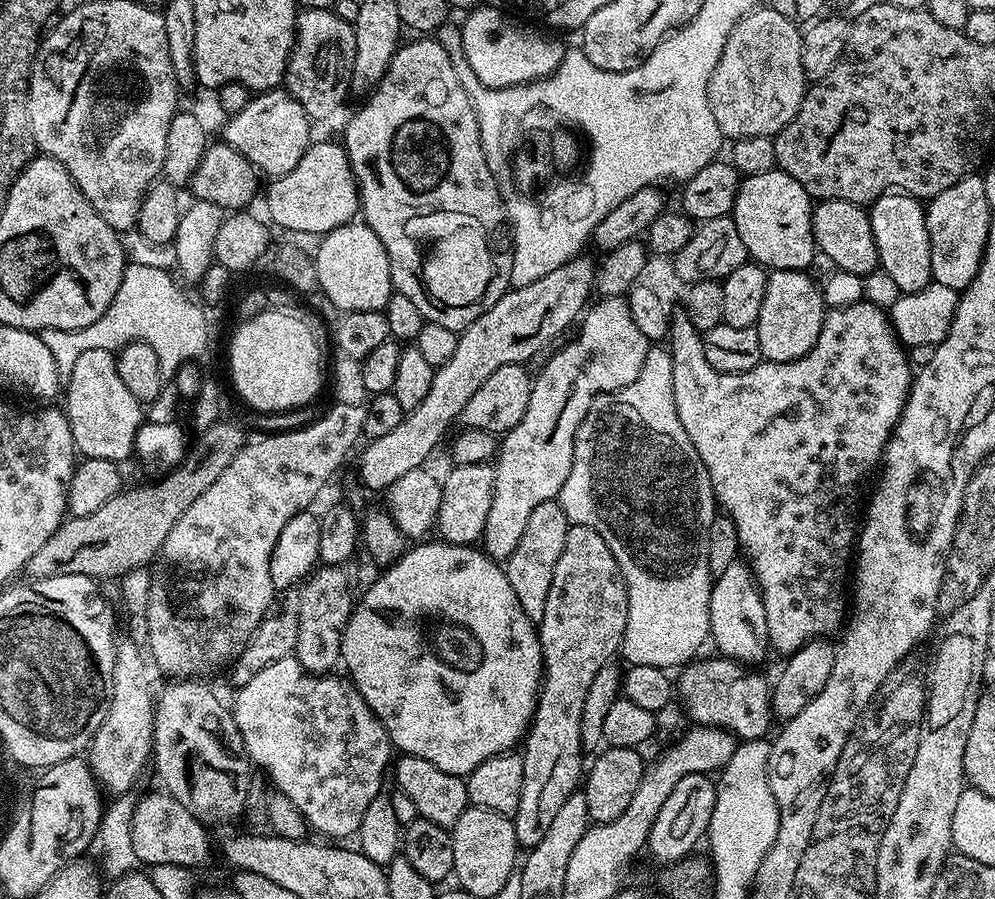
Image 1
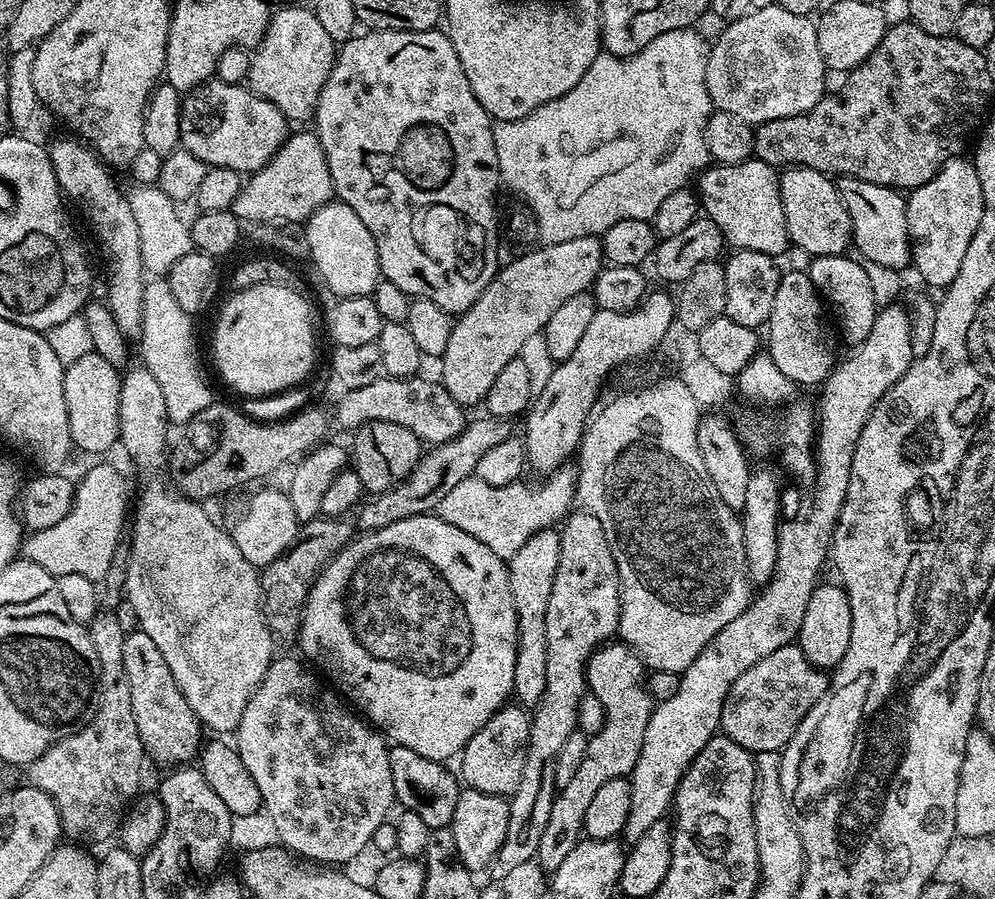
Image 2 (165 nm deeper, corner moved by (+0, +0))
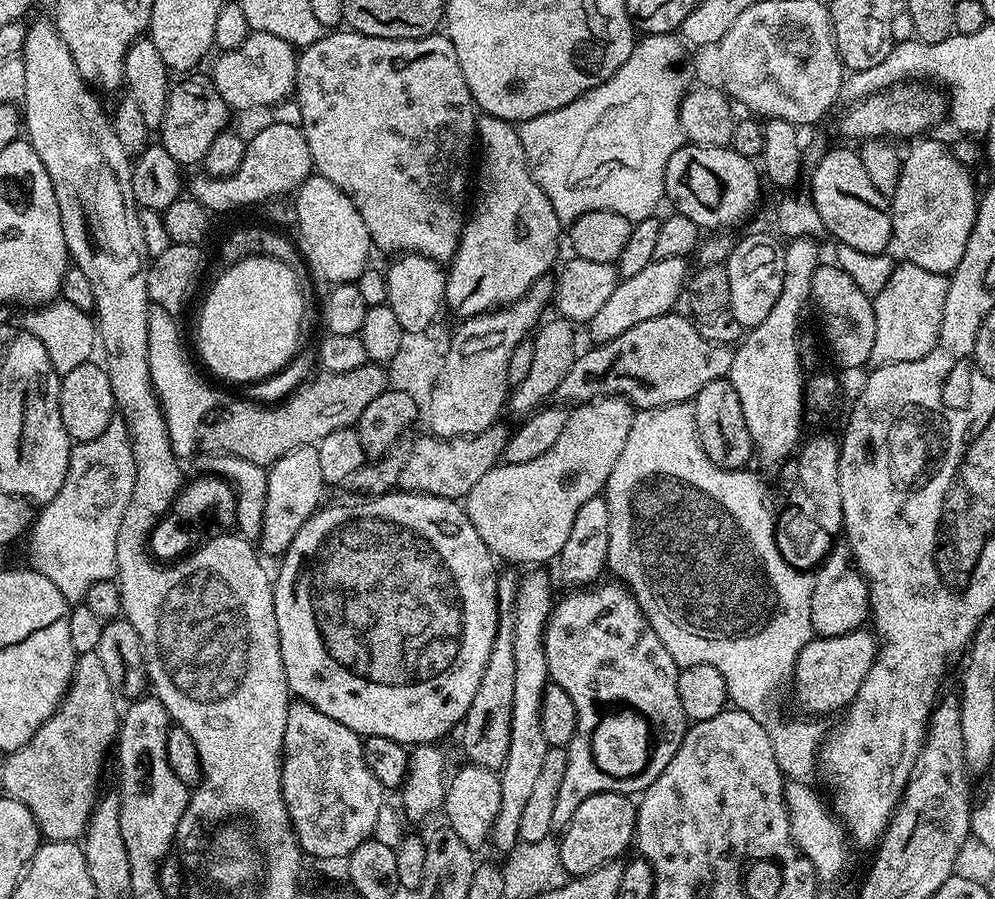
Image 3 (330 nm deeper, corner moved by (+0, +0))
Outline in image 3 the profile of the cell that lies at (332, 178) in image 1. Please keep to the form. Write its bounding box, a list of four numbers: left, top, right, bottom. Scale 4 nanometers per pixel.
[191,123,314,213]

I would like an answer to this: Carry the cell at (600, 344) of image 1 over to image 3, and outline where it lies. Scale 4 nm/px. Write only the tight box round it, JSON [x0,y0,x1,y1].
[586,256,690,344]

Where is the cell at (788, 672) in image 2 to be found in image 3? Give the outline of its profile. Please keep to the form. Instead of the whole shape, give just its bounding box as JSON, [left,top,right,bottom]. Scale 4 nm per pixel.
[794,630,878,718]

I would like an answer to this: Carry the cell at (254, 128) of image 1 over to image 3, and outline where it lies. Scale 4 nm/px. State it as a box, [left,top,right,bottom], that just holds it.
[158,78,230,166]

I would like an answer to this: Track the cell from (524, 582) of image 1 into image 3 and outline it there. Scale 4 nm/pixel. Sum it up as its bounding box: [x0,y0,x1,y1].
[490,566,554,854]

